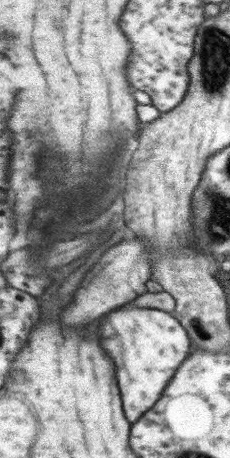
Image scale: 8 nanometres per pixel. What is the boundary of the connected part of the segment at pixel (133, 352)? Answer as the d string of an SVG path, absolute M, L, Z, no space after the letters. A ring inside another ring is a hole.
M124 305L113 314L107 314L100 324L100 343L113 362L117 362L118 386L121 386L124 411L131 424L139 421L159 402L177 368L191 352L192 338L179 322L174 314L163 310Z

